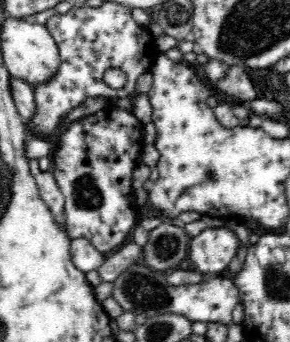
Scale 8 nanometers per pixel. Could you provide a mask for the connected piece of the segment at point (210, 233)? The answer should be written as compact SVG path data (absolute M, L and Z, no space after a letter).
M206 228L190 238L187 257L193 263L194 270L201 274L219 275L238 253L240 243L236 233L229 228Z

